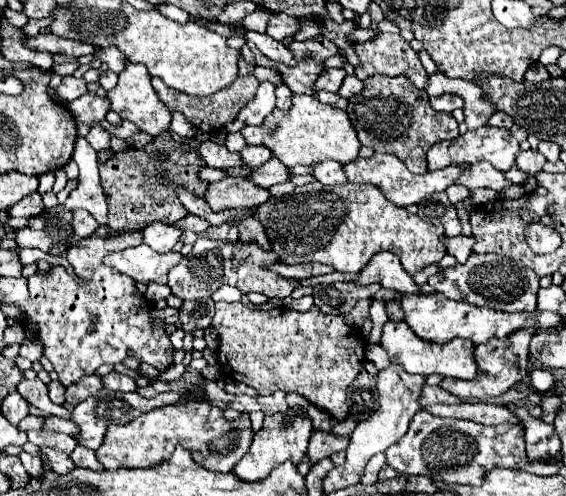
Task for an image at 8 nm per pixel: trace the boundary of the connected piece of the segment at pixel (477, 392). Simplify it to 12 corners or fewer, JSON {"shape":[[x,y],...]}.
{"shape":[[534,332],[474,348],[470,382],[442,380],[460,400],[508,392],[528,366]]}

